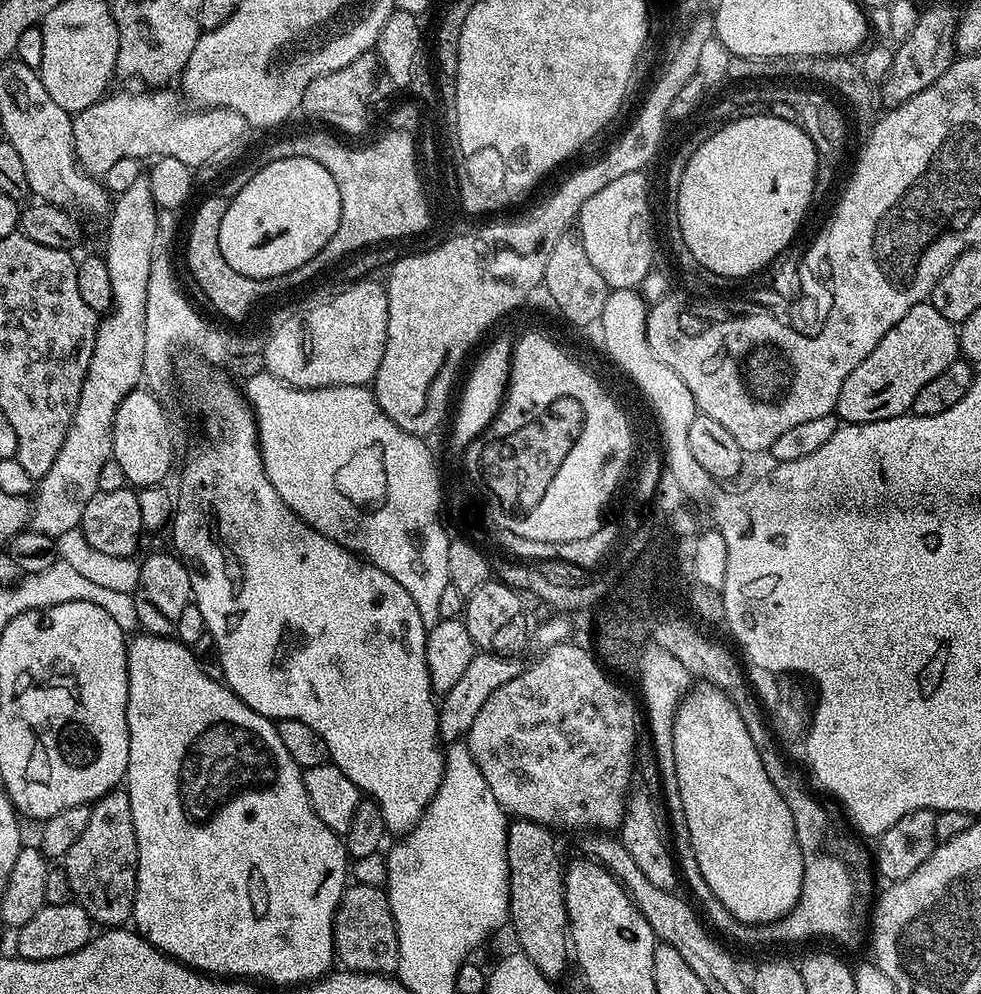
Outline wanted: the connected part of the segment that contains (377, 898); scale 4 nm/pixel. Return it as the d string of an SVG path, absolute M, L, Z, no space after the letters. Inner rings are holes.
M349 883L345 887L342 898L338 902L338 910L332 927L332 937L336 947L335 959L340 960L345 969L350 972L379 972L381 974L395 973L398 962L398 930L394 922L394 914L390 910L388 893L383 887L375 888L372 884Z

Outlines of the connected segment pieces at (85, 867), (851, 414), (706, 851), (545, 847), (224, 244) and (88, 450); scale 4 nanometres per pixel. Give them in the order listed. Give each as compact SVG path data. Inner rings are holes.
M113 790L95 801L91 809L90 822L86 822L86 830L82 830L78 842L63 856L62 867L70 882L72 900L90 914L93 925L118 928L132 920L136 897L138 842L130 814L130 798L127 791Z
M930 302L914 306L914 310L910 310L910 314L906 314L898 326L891 328L882 342L878 342L878 346L874 346L874 350L870 350L870 354L862 358L858 366L854 366L854 370L850 370L850 378L842 382L842 394L838 394L835 415L846 424L865 424L903 416L911 409L914 398L918 398L918 390L922 390L922 386L926 386L926 382L931 382L937 374L942 374L942 370L946 370L946 366L950 366L950 362L960 355L957 325L942 318L942 314L938 314Z
M697 683L680 702L674 722L674 770L678 774L678 794L682 794L690 846L714 898L726 906L737 922L749 926L767 926L787 916L800 901L804 877L794 818L790 806L767 776L758 747L731 698L712 684Z
M513 819L508 826L508 914L510 928L516 931L519 951L538 966L538 970L549 978L557 978L570 964L570 929L568 911L564 906L564 871L560 856L556 853L553 829L529 820Z
M281 156L269 159L258 174L242 186L229 199L229 210L223 215L222 226L219 227L219 247L222 258L238 270L238 274L246 274L255 280L273 280L279 276L298 270L314 254L318 254L334 238L334 230L338 230L340 221L340 195L334 178L330 178L330 170L322 166L322 162L314 162L309 156Z
M141 174L138 182L134 182L134 186L130 186L130 190L119 193L115 197L114 203L110 208L110 217L108 222L108 245L102 249L102 255L106 266L110 270L110 288L112 290L112 307L110 311L96 325L96 345L94 346L94 354L90 360L88 373L86 374L86 382L82 382L82 398L78 398L78 410L74 410L74 422L70 426L70 430L66 434L66 442L62 442L62 450L58 450L58 458L54 458L54 466L50 466L50 470L46 470L46 474L39 477L38 483L34 488L34 499L31 501L32 515L30 517L30 528L33 532L41 532L50 537L58 537L66 534L66 530L74 530L80 527L80 519L82 518L82 510L86 510L86 502L90 502L90 498L94 498L94 494L100 491L98 486L98 474L102 471L102 466L106 466L106 462L112 459L112 443L114 442L114 420L118 414L118 406L122 402L122 398L126 398L126 394L136 391L141 387L144 380L144 355L146 354L146 298L148 287L150 286L150 268L152 266L152 256L158 247L159 234L159 216L160 212L156 205L156 194L152 191L152 181L147 175Z

